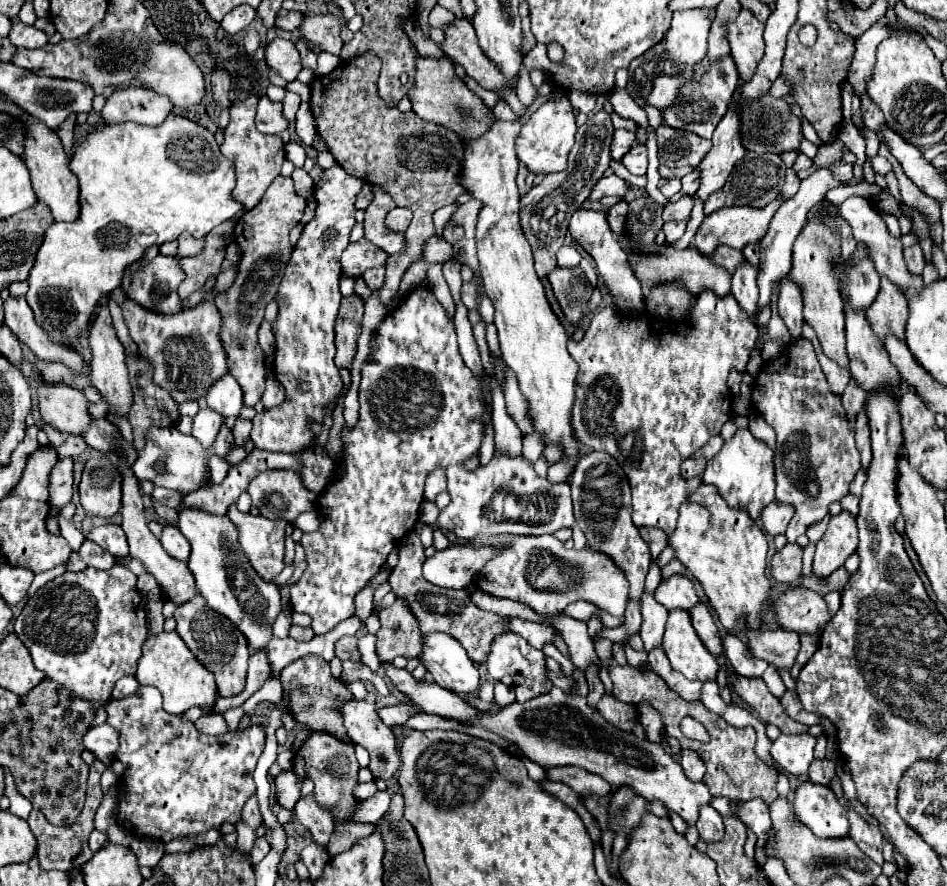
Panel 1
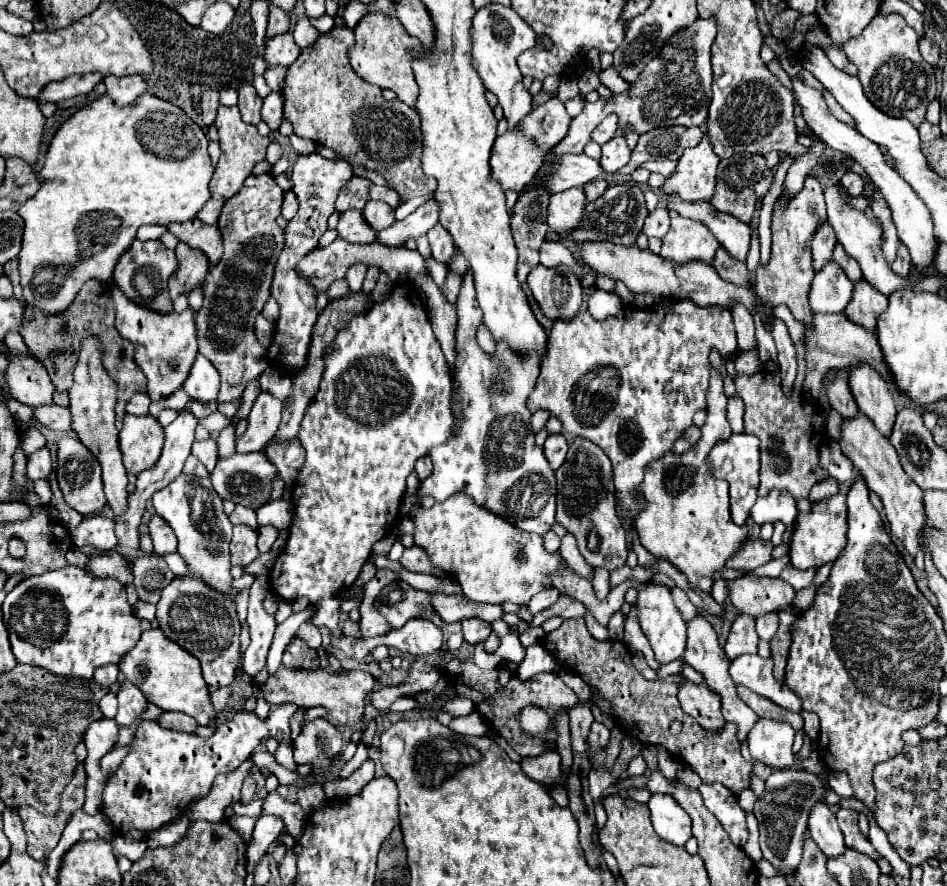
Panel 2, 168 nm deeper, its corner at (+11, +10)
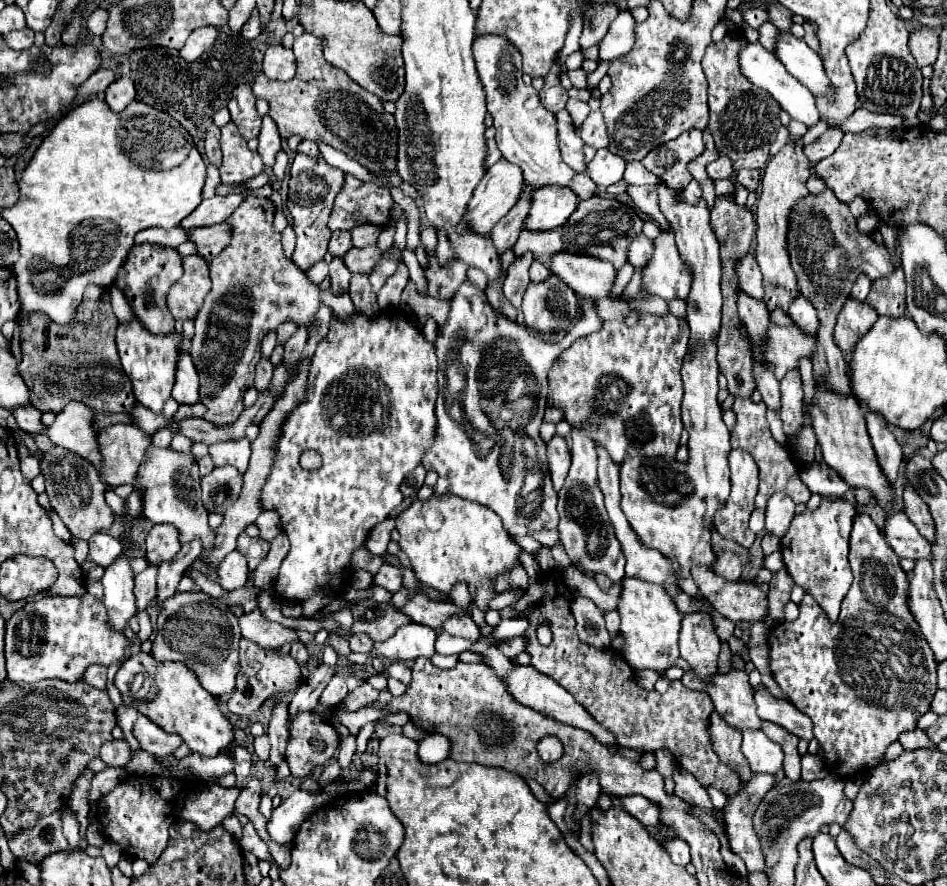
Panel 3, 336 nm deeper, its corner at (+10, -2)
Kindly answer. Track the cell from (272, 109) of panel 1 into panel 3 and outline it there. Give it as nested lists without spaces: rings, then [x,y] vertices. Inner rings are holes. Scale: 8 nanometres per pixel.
[[[241,85],[233,89],[227,109],[231,113],[231,121],[237,125],[239,133],[249,141],[259,135],[261,131],[261,117],[255,109],[255,95],[249,85]]]

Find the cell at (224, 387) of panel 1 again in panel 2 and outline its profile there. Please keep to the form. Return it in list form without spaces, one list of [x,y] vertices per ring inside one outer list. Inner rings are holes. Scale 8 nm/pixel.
[[[198,355],[182,389],[190,395],[190,399],[204,403],[216,401],[216,395],[220,391],[220,373],[216,371],[216,367],[212,367],[212,363],[208,363],[208,359],[204,359],[204,355]]]

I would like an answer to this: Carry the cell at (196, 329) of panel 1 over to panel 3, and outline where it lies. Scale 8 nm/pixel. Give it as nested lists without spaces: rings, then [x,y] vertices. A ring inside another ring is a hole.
[[[133,319],[127,325],[117,327],[117,349],[121,357],[121,367],[131,379],[135,399],[151,409],[153,413],[161,413],[165,401],[171,397],[171,389],[175,383],[175,363],[177,363],[177,347],[181,343],[181,335],[153,335],[145,331],[139,319]]]

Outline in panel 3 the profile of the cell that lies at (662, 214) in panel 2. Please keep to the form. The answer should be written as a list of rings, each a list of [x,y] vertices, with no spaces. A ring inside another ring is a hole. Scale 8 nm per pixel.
[[[639,235],[637,239],[633,239],[633,243],[629,245],[629,255],[627,261],[635,267],[641,269],[645,267],[645,263],[649,261],[649,255],[653,253],[653,241],[649,241],[645,235]]]

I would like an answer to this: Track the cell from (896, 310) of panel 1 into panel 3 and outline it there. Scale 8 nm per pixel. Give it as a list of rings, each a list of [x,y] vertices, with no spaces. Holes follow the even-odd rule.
[[[849,299],[845,303],[845,307],[837,317],[837,325],[833,333],[835,345],[843,351],[845,357],[851,355],[857,341],[869,331],[869,327],[873,327],[877,317],[879,317],[877,311],[873,311],[869,303],[859,303],[855,299]]]

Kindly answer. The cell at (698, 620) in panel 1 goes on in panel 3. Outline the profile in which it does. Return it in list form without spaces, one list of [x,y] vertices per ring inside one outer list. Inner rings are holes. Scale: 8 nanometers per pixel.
[[[731,671],[729,675],[713,675],[709,683],[703,683],[693,673],[685,673],[681,683],[689,689],[701,689],[711,695],[715,711],[735,729],[759,729],[761,719],[753,703],[753,691],[749,675],[745,671]]]

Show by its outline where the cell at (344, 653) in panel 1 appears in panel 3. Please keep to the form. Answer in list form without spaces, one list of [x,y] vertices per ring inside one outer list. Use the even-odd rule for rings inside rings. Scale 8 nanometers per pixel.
[[[253,609],[251,613],[245,613],[239,617],[241,635],[265,649],[279,649],[283,643],[297,641],[297,635],[293,629],[287,629],[279,623],[273,623],[263,617],[259,609]]]

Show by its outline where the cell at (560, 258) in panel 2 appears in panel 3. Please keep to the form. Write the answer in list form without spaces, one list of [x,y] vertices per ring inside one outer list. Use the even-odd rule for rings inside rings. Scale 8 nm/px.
[[[533,261],[531,269],[529,269],[529,277],[531,277],[531,283],[541,283],[541,281],[545,281],[549,277],[549,269],[543,263]]]

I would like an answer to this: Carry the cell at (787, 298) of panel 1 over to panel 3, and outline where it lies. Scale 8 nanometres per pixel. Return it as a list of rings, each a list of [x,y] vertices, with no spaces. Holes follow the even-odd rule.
[[[791,369],[781,379],[781,421],[787,437],[793,437],[805,425],[803,421],[803,385],[799,371]]]

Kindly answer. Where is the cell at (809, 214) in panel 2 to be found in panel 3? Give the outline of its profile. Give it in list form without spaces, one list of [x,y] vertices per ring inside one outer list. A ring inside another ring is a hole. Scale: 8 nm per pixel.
[[[791,121],[787,129],[789,129],[789,143],[777,155],[773,155],[763,169],[759,197],[757,197],[757,209],[755,209],[755,223],[757,223],[755,259],[763,273],[767,309],[775,309],[777,305],[787,309],[789,303],[799,295],[797,277],[795,277],[795,273],[789,265],[789,257],[787,257],[785,235],[787,235],[787,217],[789,217],[791,207],[797,205],[799,199],[803,199],[809,193],[805,187],[805,181],[811,175],[811,163],[803,155],[803,135],[807,133],[807,127],[803,123]]]

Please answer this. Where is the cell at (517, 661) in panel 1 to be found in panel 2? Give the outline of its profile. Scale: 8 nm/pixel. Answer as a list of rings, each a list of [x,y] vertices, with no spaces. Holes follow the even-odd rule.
[[[464,619],[462,621],[462,631],[464,631],[464,641],[470,645],[478,645],[486,641],[492,635],[492,625],[480,619]]]

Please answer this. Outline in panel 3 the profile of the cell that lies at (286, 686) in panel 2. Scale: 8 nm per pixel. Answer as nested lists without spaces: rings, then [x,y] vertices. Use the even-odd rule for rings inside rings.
[[[241,639],[239,643],[239,657],[241,657],[241,669],[237,675],[237,687],[233,691],[233,695],[229,695],[227,699],[227,707],[231,713],[239,715],[239,717],[251,717],[253,713],[257,713],[257,709],[263,705],[263,701],[273,695],[275,691],[285,691],[285,693],[295,693],[303,679],[301,679],[301,669],[297,665],[297,661],[287,653],[281,655],[279,651],[269,651],[263,647],[257,647],[257,643]]]

